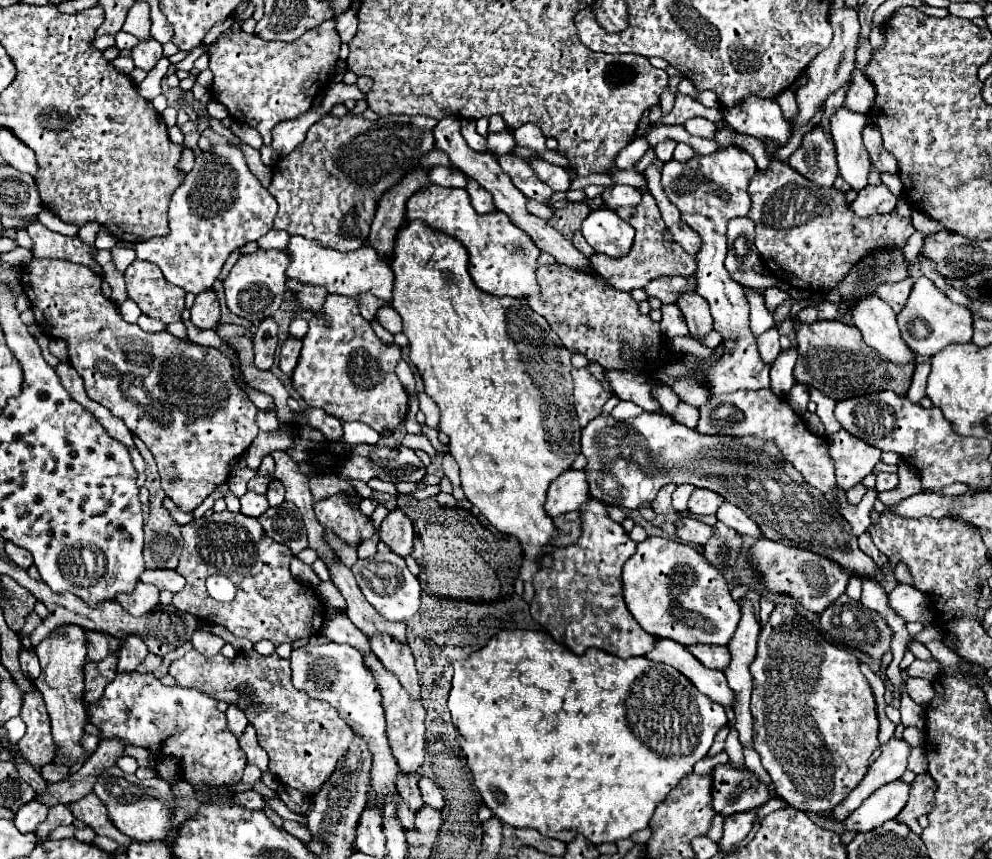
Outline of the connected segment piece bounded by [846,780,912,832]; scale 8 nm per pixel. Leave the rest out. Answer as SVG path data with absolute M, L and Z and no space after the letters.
M894 780L886 786L878 788L872 796L868 796L858 810L854 810L846 818L848 830L858 832L870 832L872 828L892 820L898 816L898 812L906 806L908 794L910 794L910 782Z

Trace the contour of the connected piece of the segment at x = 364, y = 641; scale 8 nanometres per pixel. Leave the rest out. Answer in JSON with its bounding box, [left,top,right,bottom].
[322,614,372,654]

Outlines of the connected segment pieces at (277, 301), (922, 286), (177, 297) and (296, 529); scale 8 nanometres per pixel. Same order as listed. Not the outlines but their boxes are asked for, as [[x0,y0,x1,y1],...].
[[224,250,290,322],[898,276,972,356],[126,260,186,324],[258,502,308,554]]

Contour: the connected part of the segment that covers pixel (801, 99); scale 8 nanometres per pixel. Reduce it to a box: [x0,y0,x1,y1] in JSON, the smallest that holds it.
[790,8,860,130]

